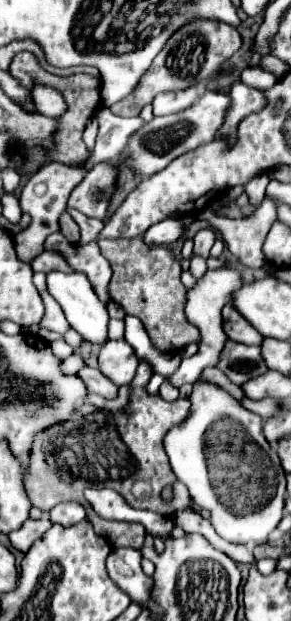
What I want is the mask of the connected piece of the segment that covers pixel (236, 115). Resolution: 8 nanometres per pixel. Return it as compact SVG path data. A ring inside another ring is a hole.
M234 83L230 89L230 107L226 109L224 123L218 131L218 137L226 139L230 145L236 143L236 125L242 121L242 117L246 117L252 111L258 111L262 107L264 107L262 91L242 85L242 83Z

